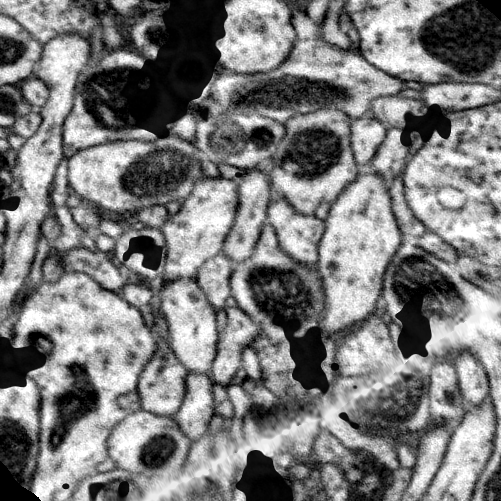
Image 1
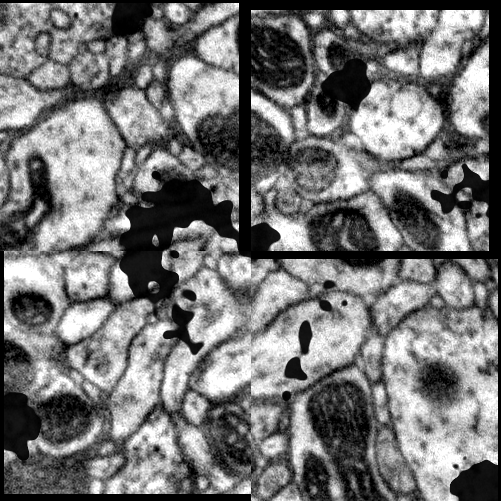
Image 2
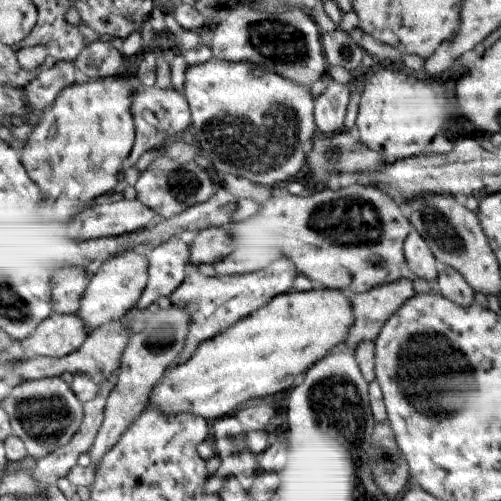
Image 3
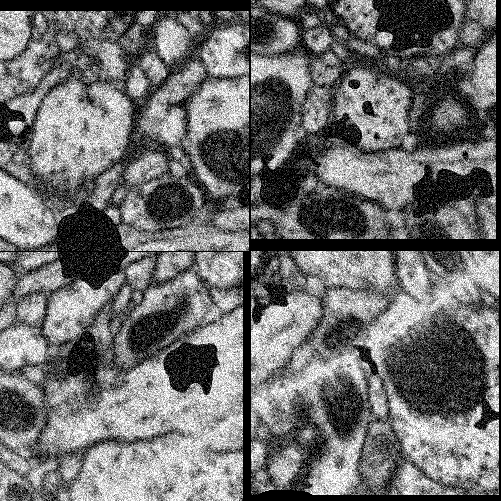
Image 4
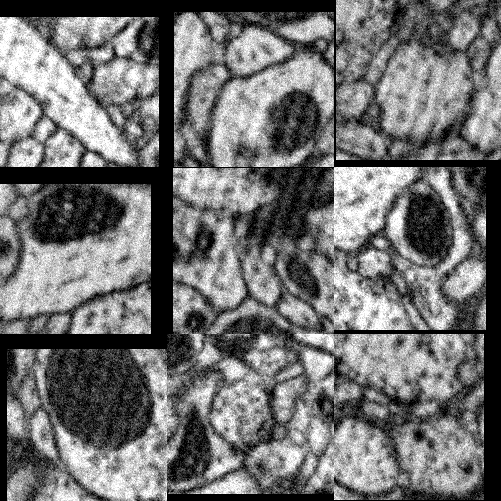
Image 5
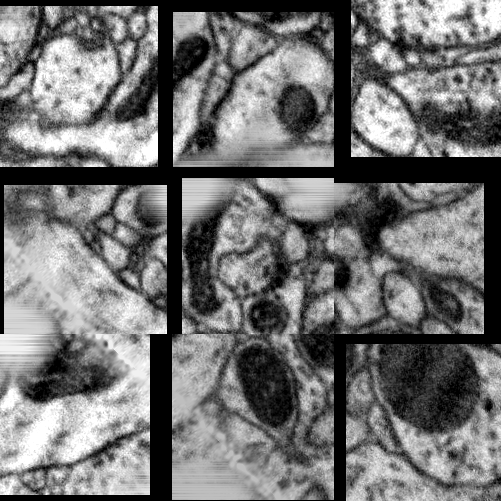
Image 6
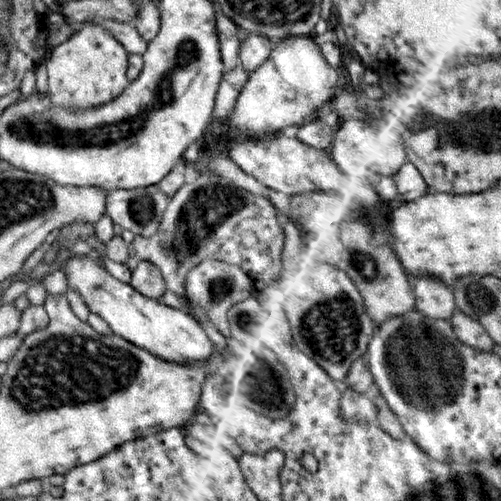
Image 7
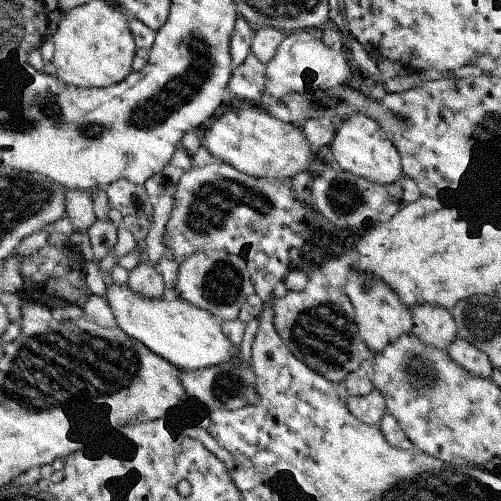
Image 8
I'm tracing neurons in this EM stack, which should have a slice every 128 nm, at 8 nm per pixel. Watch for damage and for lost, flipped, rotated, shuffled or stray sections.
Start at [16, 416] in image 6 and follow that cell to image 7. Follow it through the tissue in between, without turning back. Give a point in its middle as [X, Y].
[72, 396]

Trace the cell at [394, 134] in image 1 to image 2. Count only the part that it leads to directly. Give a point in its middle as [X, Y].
[393, 307]

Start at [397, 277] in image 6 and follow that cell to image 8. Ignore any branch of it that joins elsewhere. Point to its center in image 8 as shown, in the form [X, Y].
[432, 325]

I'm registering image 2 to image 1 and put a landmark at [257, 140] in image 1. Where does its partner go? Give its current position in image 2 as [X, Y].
[331, 193]

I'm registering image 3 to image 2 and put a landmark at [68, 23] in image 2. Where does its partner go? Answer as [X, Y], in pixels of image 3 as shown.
[80, 20]

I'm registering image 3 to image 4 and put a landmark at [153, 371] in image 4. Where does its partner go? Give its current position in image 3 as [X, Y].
[169, 365]

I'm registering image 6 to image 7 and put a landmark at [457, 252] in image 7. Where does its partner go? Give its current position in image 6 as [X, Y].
[430, 270]

